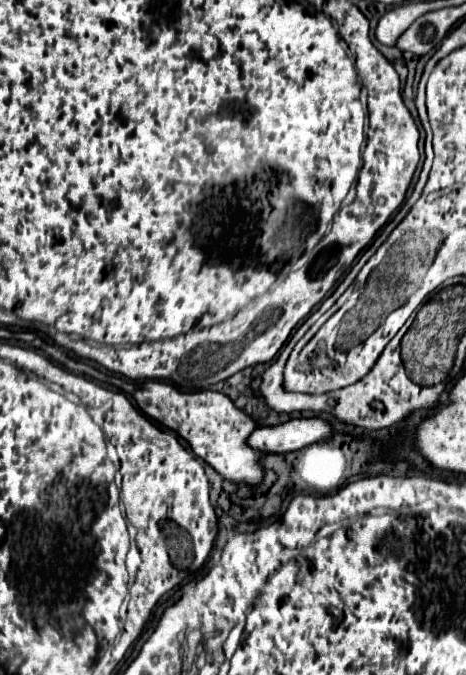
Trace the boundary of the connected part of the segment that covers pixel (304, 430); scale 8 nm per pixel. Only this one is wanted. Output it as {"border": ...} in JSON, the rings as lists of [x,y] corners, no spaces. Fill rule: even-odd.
{"border":[[[301,418],[271,428],[255,428],[247,438],[247,446],[263,454],[285,454],[327,440],[329,436],[331,426],[321,418]]]}

